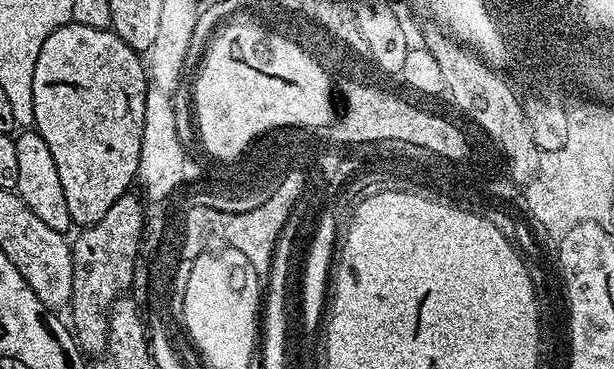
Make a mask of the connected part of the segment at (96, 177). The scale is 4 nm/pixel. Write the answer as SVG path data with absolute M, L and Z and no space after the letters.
M71 21L65 27L56 29L56 33L52 33L48 37L48 41L44 41L44 45L40 49L40 57L36 57L36 69L32 73L33 130L38 131L40 137L44 137L44 142L52 153L52 161L56 161L56 173L60 173L60 185L64 185L64 201L68 201L71 224L77 225L79 228L92 226L96 221L100 221L100 217L104 217L104 213L108 213L108 209L112 209L112 205L116 205L116 201L121 195L127 194L131 190L140 165L147 90L148 72L143 56L132 50L121 37L114 34L113 30L88 29L84 25Z

